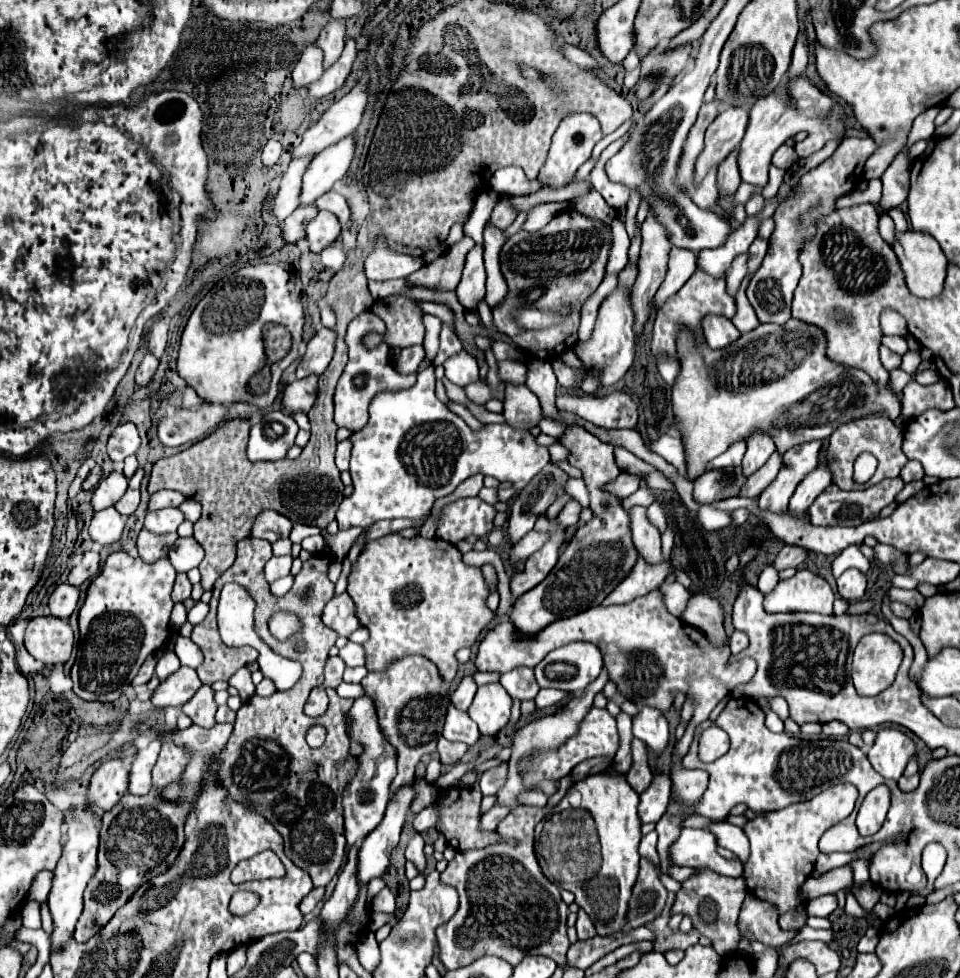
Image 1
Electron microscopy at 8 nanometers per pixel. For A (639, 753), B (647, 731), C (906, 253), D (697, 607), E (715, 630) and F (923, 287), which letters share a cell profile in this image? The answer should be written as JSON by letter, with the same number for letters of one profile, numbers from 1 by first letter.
{"A":1,"B":2,"C":3,"D":4,"E":4,"F":3}

